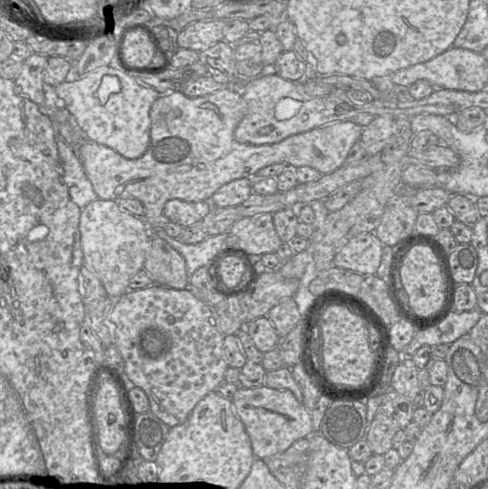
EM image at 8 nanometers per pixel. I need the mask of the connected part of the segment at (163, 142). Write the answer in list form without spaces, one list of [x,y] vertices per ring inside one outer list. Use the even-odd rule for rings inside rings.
[[[224,86],[216,92],[200,97],[187,97],[181,91],[175,91],[168,95],[160,95],[153,102],[149,113],[150,143],[141,157],[125,158],[112,148],[95,141],[87,141],[76,152],[98,198],[138,199],[145,207],[145,222],[150,229],[157,229],[158,218],[163,214],[167,201],[210,201],[214,192],[224,184],[253,176],[258,170],[275,163],[285,163],[292,168],[311,167],[322,175],[332,173],[345,164],[351,147],[360,139],[363,129],[352,120],[343,120],[291,135],[277,143],[252,145],[239,143],[234,138],[234,130],[246,113],[247,103],[240,89],[233,86]]]

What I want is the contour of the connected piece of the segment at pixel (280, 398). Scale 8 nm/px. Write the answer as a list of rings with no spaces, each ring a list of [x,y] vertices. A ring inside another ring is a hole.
[[[265,385],[239,388],[232,399],[236,415],[242,422],[256,458],[270,458],[287,450],[299,439],[314,434],[310,411],[289,390],[277,390]]]

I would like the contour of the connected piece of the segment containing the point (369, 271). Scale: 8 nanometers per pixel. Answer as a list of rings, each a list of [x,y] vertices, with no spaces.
[[[374,232],[361,233],[342,247],[333,265],[362,276],[374,276],[381,264],[384,246]]]

